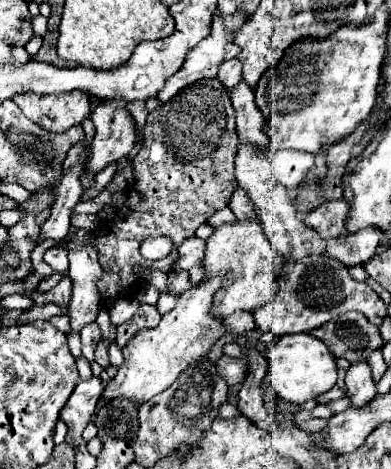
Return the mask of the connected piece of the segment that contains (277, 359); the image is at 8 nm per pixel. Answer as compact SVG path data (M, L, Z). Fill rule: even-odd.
M308 333L284 335L278 341L270 343L264 355L268 361L266 383L268 383L268 387L272 387L276 391L276 395L282 401L300 405L300 403L306 403L306 401L326 393L328 389L332 389L336 385L338 375L336 375L334 355L320 339L316 339Z

